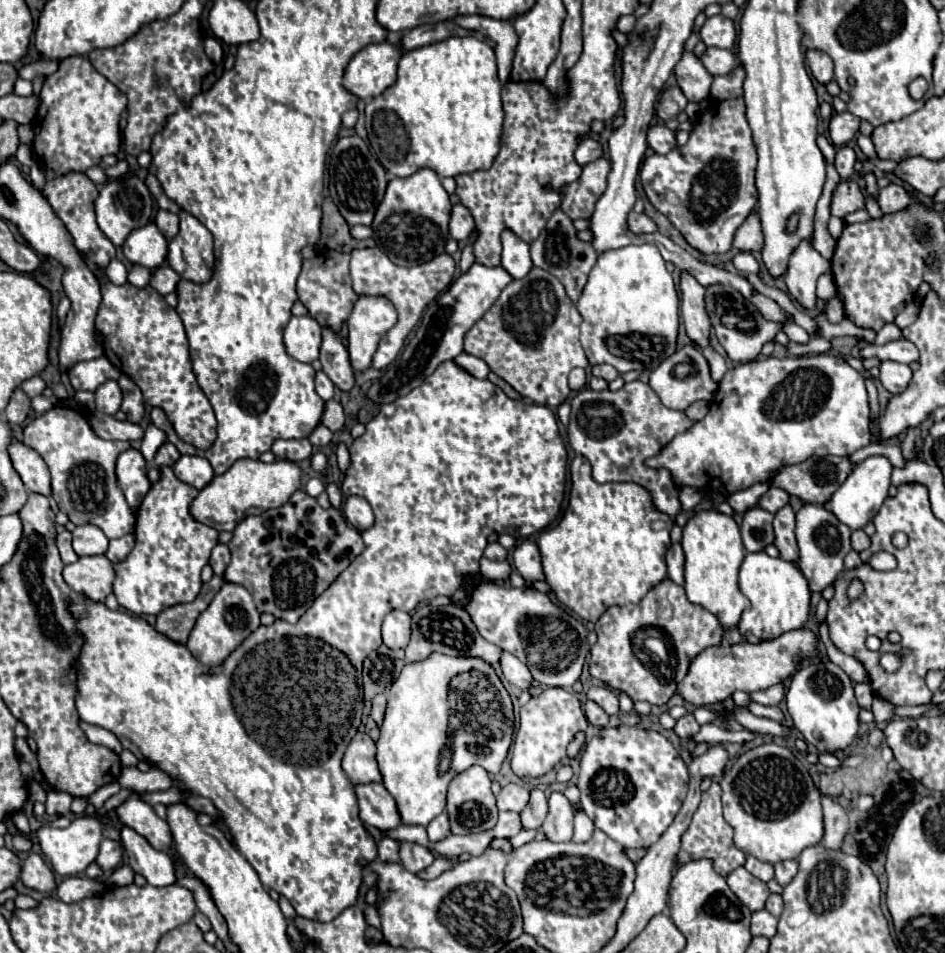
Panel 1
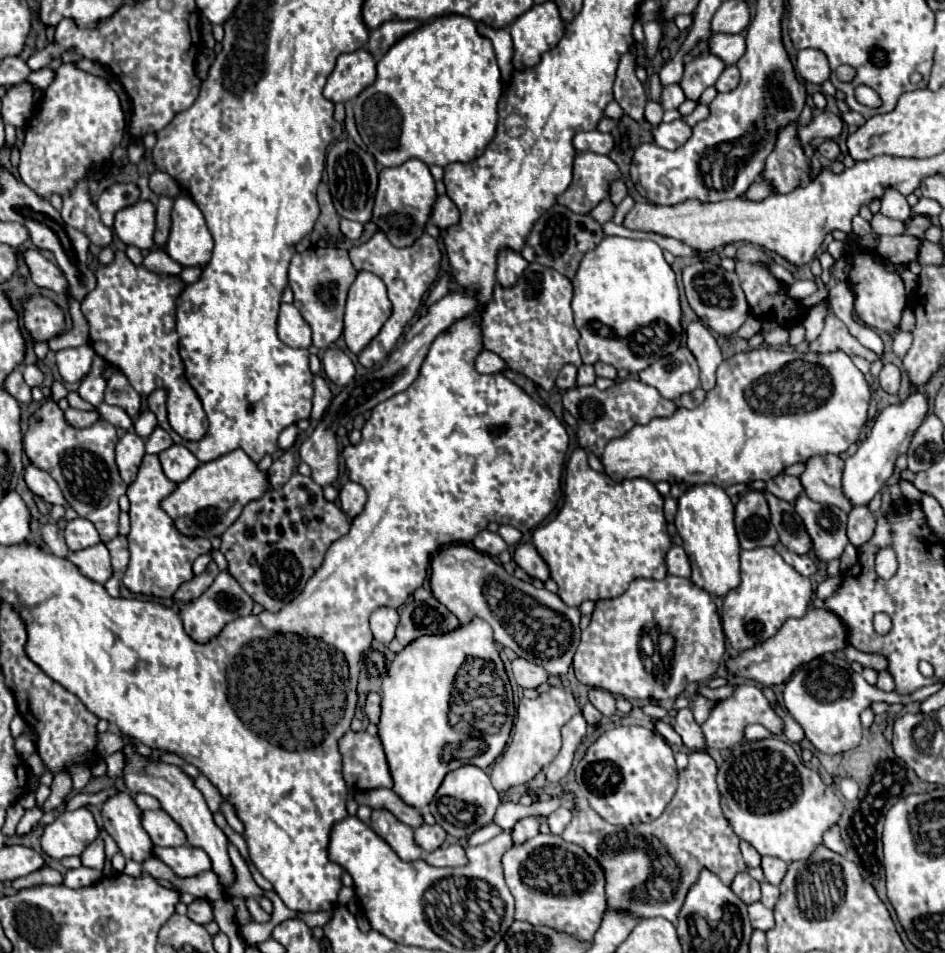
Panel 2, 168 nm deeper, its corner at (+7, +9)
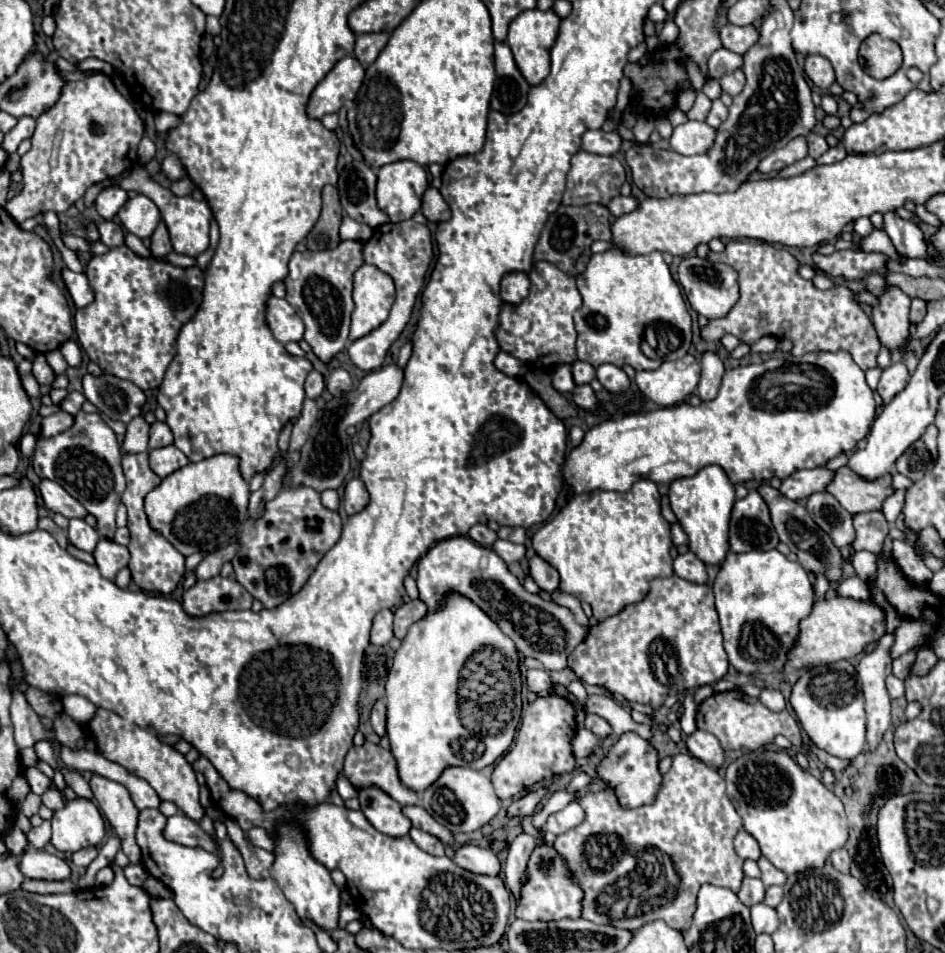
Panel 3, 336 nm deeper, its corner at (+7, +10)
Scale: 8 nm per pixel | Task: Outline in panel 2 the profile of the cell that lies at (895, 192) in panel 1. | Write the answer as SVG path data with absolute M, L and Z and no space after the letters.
M892 188L886 190L886 194L882 198L880 212L888 218L894 218L894 220L910 220L910 206L908 206L906 198Z

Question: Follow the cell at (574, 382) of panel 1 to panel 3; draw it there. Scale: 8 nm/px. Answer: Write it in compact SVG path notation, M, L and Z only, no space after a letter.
M560 365L560 367L554 371L554 375L552 375L552 385L554 385L554 389L560 391L560 393L572 391L572 389L576 387L574 377L572 377L572 367L570 367L570 365Z

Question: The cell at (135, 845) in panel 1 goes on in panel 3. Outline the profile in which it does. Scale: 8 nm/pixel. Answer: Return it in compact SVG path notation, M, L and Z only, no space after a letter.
M94 775L90 779L90 789L112 831L120 837L122 851L126 853L130 863L140 863L140 847L134 839L140 811L134 805L128 789L122 783L110 781L100 775Z

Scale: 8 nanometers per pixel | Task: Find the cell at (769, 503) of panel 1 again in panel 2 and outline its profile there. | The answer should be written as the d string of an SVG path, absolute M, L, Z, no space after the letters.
M776 476L772 478L768 484L766 484L766 490L772 492L776 498L780 500L786 500L786 502L794 502L800 492L804 492L804 486L800 484L800 478L798 476Z

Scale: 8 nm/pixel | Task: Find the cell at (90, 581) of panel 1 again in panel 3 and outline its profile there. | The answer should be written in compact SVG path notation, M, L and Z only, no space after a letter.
M100 539L96 549L94 549L94 559L96 559L96 567L100 571L100 575L104 579L114 579L116 573L120 569L124 569L128 565L128 547L122 547L110 539Z

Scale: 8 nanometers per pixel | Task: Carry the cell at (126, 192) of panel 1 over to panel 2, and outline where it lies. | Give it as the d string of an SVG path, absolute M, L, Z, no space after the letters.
M126 182L126 184L112 184L110 188L106 188L106 190L100 194L98 202L96 202L102 222L104 222L108 228L112 228L112 224L114 224L114 214L116 214L118 210L122 210L122 208L138 202L138 196L140 196L138 186L136 186L136 184L130 184L130 182Z

